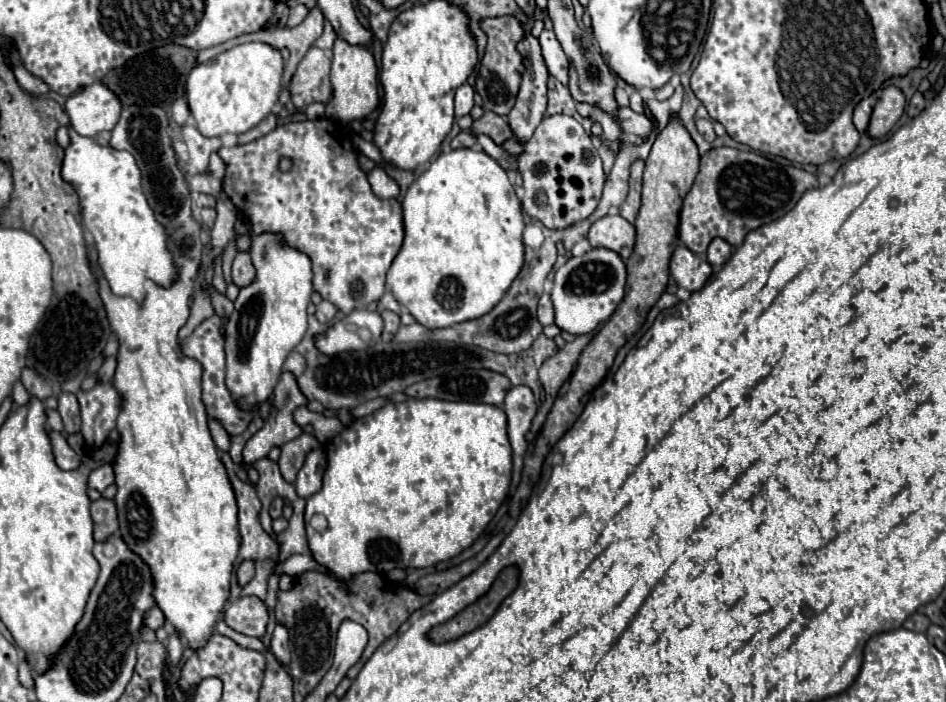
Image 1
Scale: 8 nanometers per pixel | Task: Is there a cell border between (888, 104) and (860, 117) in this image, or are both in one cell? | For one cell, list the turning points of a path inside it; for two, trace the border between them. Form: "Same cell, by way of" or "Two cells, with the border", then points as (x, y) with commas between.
Two cells, with the border (866, 132), (867, 127), (869, 126), (869, 121), (874, 106), (878, 101), (877, 93)

